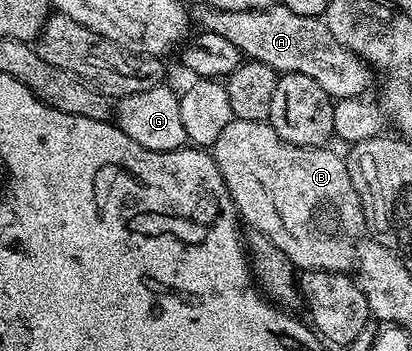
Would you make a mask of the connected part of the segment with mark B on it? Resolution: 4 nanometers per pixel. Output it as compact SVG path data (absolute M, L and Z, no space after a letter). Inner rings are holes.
M232 117L229 125L225 125L225 129L221 132L221 137L217 137L213 154L217 169L229 189L231 199L235 203L235 209L239 212L239 218L244 224L249 223L253 227L251 229L254 232L264 235L273 245L277 245L277 249L281 249L281 253L285 253L285 257L289 257L289 261L297 269L302 269L303 271L341 271L347 273L355 266L355 245L365 235L363 206L361 205L361 197L357 197L357 189L353 189L353 181L349 177L346 158L342 154L338 155L335 151L327 150L331 149L328 149L326 146L302 147L301 145L287 143L271 128L270 122L241 121Z

